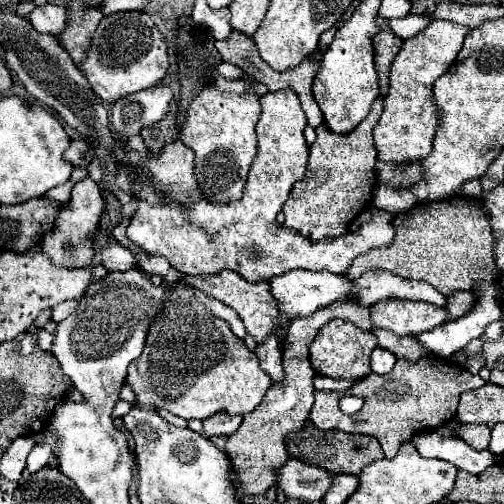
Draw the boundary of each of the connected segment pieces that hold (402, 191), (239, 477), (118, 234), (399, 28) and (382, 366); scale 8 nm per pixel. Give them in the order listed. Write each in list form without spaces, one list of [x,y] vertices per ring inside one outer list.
[[[379,184],[375,188],[375,196],[373,196],[373,204],[377,208],[393,212],[393,214],[407,212],[417,202],[419,200],[411,192],[411,188],[395,188],[395,186],[389,186],[389,184]]]
[[[343,300],[343,302],[333,302],[331,306],[319,308],[315,314],[309,318],[295,318],[287,326],[287,338],[283,340],[283,370],[285,378],[281,384],[273,384],[269,392],[265,394],[263,402],[247,416],[243,416],[241,428],[227,438],[225,444],[225,454],[229,462],[233,464],[233,486],[241,488],[249,496],[261,496],[265,494],[273,482],[275,482],[275,466],[281,466],[289,454],[285,448],[283,438],[291,432],[301,430],[305,424],[311,406],[313,406],[313,368],[309,362],[309,346],[313,338],[317,336],[319,328],[327,324],[333,318],[347,320],[355,324],[361,330],[371,330],[371,308],[361,306],[355,300]]]
[[[123,218],[123,220],[113,228],[113,238],[115,238],[121,246],[125,246],[125,248],[133,248],[133,242],[129,242],[129,240],[125,238],[125,228],[127,228],[127,224],[129,224],[129,218]]]
[[[405,16],[403,20],[389,22],[393,34],[397,34],[399,38],[411,38],[411,36],[419,34],[421,30],[425,30],[427,24],[429,24],[429,18],[425,18],[425,16]]]
[[[375,348],[371,354],[371,370],[375,374],[389,374],[393,370],[395,362],[397,362],[397,358],[389,350]]]

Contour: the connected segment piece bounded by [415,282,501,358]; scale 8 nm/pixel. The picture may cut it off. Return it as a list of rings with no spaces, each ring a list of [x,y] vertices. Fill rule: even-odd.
[[[481,282],[473,288],[473,292],[477,294],[477,304],[473,306],[473,310],[469,314],[465,314],[463,318],[457,318],[455,322],[445,322],[441,326],[437,326],[435,330],[429,330],[427,334],[419,334],[415,336],[421,346],[429,352],[429,354],[435,354],[435,356],[443,356],[443,358],[449,358],[453,356],[455,352],[461,352],[471,340],[475,338],[481,338],[481,334],[485,332],[485,326],[493,320],[499,320],[501,318],[501,306],[495,302],[495,294],[497,294],[497,284],[495,282]]]

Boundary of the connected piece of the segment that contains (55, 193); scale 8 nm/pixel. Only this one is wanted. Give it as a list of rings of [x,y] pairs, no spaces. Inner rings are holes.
[[[69,180],[67,184],[55,186],[53,190],[49,190],[49,192],[47,192],[47,196],[45,196],[45,198],[49,198],[53,206],[59,206],[59,204],[67,202],[67,198],[71,198],[71,190],[73,190],[73,184],[75,184],[75,182],[71,182],[71,180]]]

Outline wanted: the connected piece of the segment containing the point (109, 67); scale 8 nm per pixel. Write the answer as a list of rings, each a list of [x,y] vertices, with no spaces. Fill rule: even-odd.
[[[117,12],[105,16],[91,40],[85,60],[79,70],[89,80],[93,92],[105,100],[115,102],[139,90],[155,86],[167,72],[167,44],[145,12]]]

